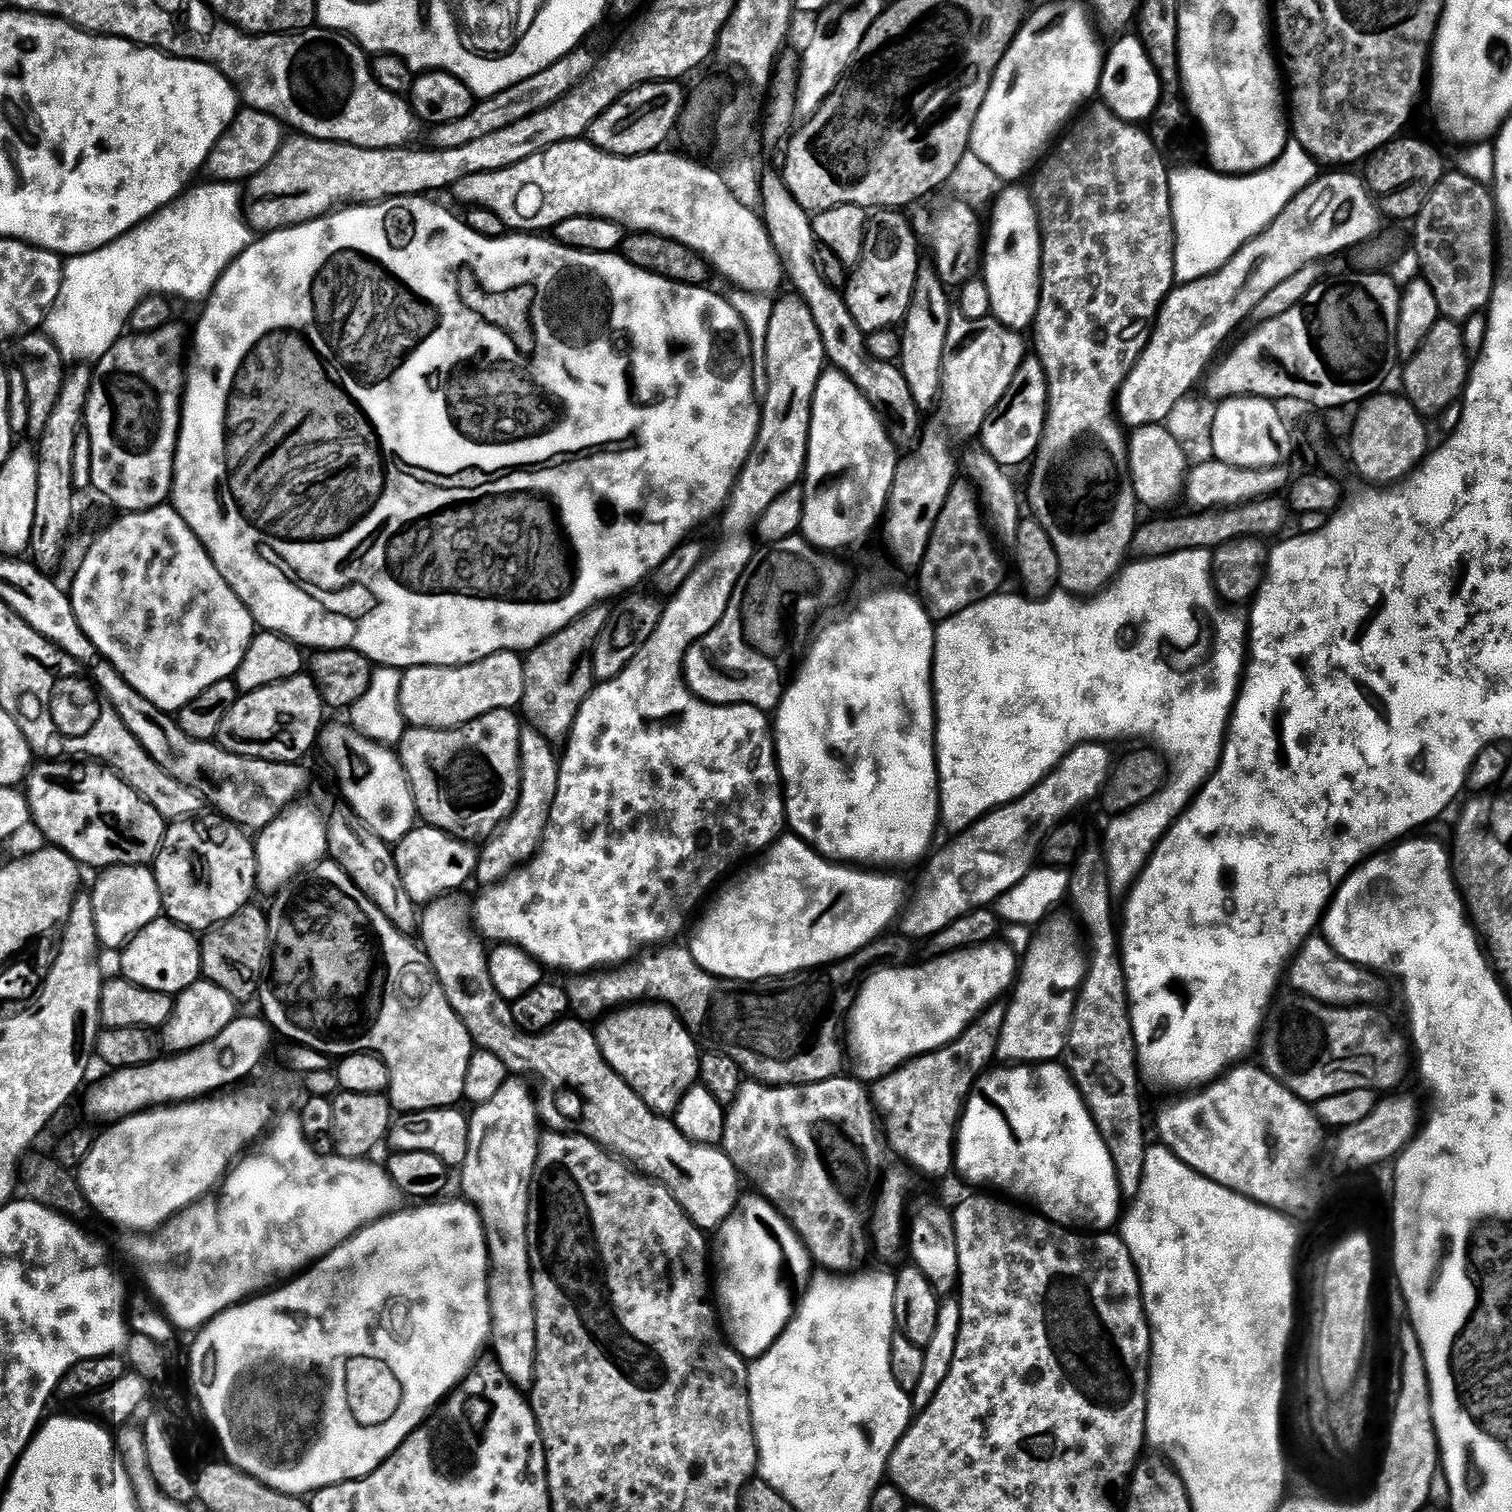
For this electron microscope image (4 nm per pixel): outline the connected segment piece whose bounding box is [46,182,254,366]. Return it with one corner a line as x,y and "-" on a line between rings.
236,182
207,183
201,188
193,187
151,220
118,237
114,243
71,257
65,263
64,285
58,302
48,313
46,334
69,365
96,362
106,355
125,335
136,307
148,296
181,296
184,300
200,301
211,296
220,275
252,245
254,228
246,215
246,196
241,185

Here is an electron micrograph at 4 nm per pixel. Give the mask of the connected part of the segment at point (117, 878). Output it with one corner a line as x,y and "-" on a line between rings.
151,867
112,868
103,873
104,876
90,892
94,906
94,920
98,930
98,938
105,949
123,949
133,937
139,935
144,928
161,919
162,898
158,890
155,871

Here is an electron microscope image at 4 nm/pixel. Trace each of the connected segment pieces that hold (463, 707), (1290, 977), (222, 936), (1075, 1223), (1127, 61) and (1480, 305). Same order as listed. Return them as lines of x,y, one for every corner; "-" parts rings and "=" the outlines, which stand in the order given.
499,652
473,664
457,668
446,666
418,666
409,668
402,678
402,706
404,719
413,728
460,728
494,710
516,710
524,699
524,661
515,652
=
1313,934
1305,940
1286,969
1286,984
1293,988
1289,988
1293,993
1309,996
1330,1008
1375,1005
1375,1000
1380,996
1380,984
1375,979
1379,980
1369,969
1351,964
1346,958
1339,956
1332,949
1332,943
1320,934
=
249,906
238,910
234,918
217,924
203,933
200,940
200,965
203,979
222,986
237,1002
255,1001
270,972
272,939
268,913
262,907
=
1060,1062
1000,1067
1004,1068
993,1067
981,1079
980,1084
984,1088
981,1096
974,1094
969,1097
958,1129
955,1162
958,1172
970,1183
981,1184
984,1187
981,1189
997,1188
1005,1192
1000,1194
1023,1202
1029,1209
1062,1228
1083,1230
1088,1234
1104,1234
1115,1229
1122,1216
1122,1197
1114,1162
1067,1067
=
1133,34
1129,40
1120,40
1112,48
1112,53
1107,53
1104,62
1104,72
1100,76
1099,95
1104,96
1103,103
1118,118
1129,122
1144,122
1140,120
1151,121
1156,114
1156,109
1160,105
1162,97
1162,83
1160,74
1149,56
1148,50
1139,35
=
1445,171
1442,182
1434,186
1434,194
1426,198
1426,206
1422,206
1422,210
1416,215
1414,227
1416,227
1414,249
1420,259
1420,271
1423,279
1430,282
1438,298
1441,317
1446,320
1465,322
1472,316
1481,315
1492,303
1498,271
1498,252
1496,256
1498,209
1493,189
1489,185
1479,184
1465,172

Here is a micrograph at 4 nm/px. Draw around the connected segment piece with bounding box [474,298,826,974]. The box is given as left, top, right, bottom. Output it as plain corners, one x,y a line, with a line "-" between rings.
793,298
788,302
777,301
773,303
772,306
772,317
770,318
770,330
766,330
766,370
768,371
768,390
763,393
762,396
762,415
760,418
760,433
756,439
756,445
752,447
752,453
750,458
746,463
744,463
744,468
740,472
740,477
736,479
736,486
732,490
732,496
728,499
727,505
722,513
722,519
719,521
720,528
724,531
724,537
716,544
716,549
709,551
705,559
701,560
700,564
693,572
690,574
690,578
686,578
685,582
677,592
671,597
672,600
669,604
665,603
663,605
664,613
660,619
660,625
658,630
654,630
654,634
650,638
650,642
646,642
646,646
642,646
642,654
638,654
638,658
634,658
634,662
630,662
630,666
626,666
626,670
622,670
622,674
618,674
613,678
613,680
607,682
597,683
596,687
593,688
592,693
588,695
587,698
582,702
580,707
580,713
576,716
576,721
572,727
570,735
567,737
566,745
568,744
568,749
562,752
562,759
560,762
560,781
558,782
558,790
554,794
554,802
552,803
552,809
550,810
550,818
548,819
548,828
544,831
544,841
540,843
540,848
536,852
536,855
528,861
527,864
516,869
511,876
504,877
499,884
493,884
491,886
485,887
483,889
484,893
476,900
476,924
474,920
474,928
477,933
485,941
496,940
497,945
503,944
513,944
517,948
520,948
527,956
532,956
533,959
537,961
545,969
557,968
560,972
572,972
568,974
592,974
597,970
608,970
611,964
622,964
618,966
624,966
629,963
628,959
635,954
639,948
644,948
647,944
660,944
663,940
672,940
684,927
688,924
688,915
699,906
700,903
703,905
705,903
704,895
731,870
735,864
740,864
743,862
747,856
759,857
761,854
767,853
770,848
775,845
776,841
782,836
782,833
786,828
786,813
784,810
784,785
780,778
780,766
776,758
776,741
774,739
774,728
770,723
769,713
763,712
760,708
755,708
749,704
707,704
705,700
699,700
692,691
688,688
688,682
684,678
684,659
689,650
692,649
694,645
699,642
702,637
706,634
710,634
714,630
714,626
718,626
718,622
722,622
722,618
726,614
726,610
730,606
732,601
732,596
741,587
742,581
745,579
746,573
753,567
754,557
757,555
756,548
752,545
752,536
748,533
748,527
751,524
759,525
763,521
764,515
770,506
778,497
783,494
786,490
797,487
801,483
802,477
805,475
808,466
808,443
810,442
810,422
812,421
812,403
814,402
814,394
816,393
816,387
820,381
820,375
826,370
826,357
824,355
824,347
822,346
822,334
818,334
818,322
814,322
814,314
810,314
808,305
804,303
803,300
799,298

